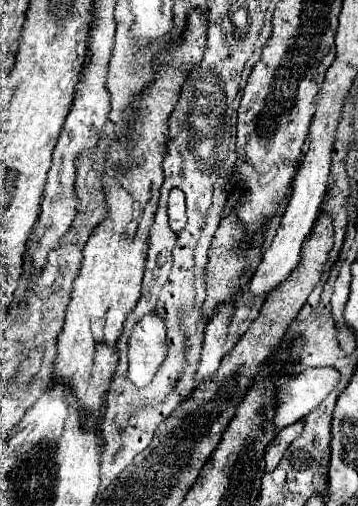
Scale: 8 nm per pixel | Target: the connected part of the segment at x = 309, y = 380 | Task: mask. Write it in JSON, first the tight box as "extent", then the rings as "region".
{"extent":[270,367,340,429],"region":[[[334,367],[306,369],[300,375],[290,377],[288,383],[280,385],[274,393],[276,405],[270,423],[276,429],[282,429],[304,419],[326,399],[326,395],[336,387],[338,379],[340,373]]]}

